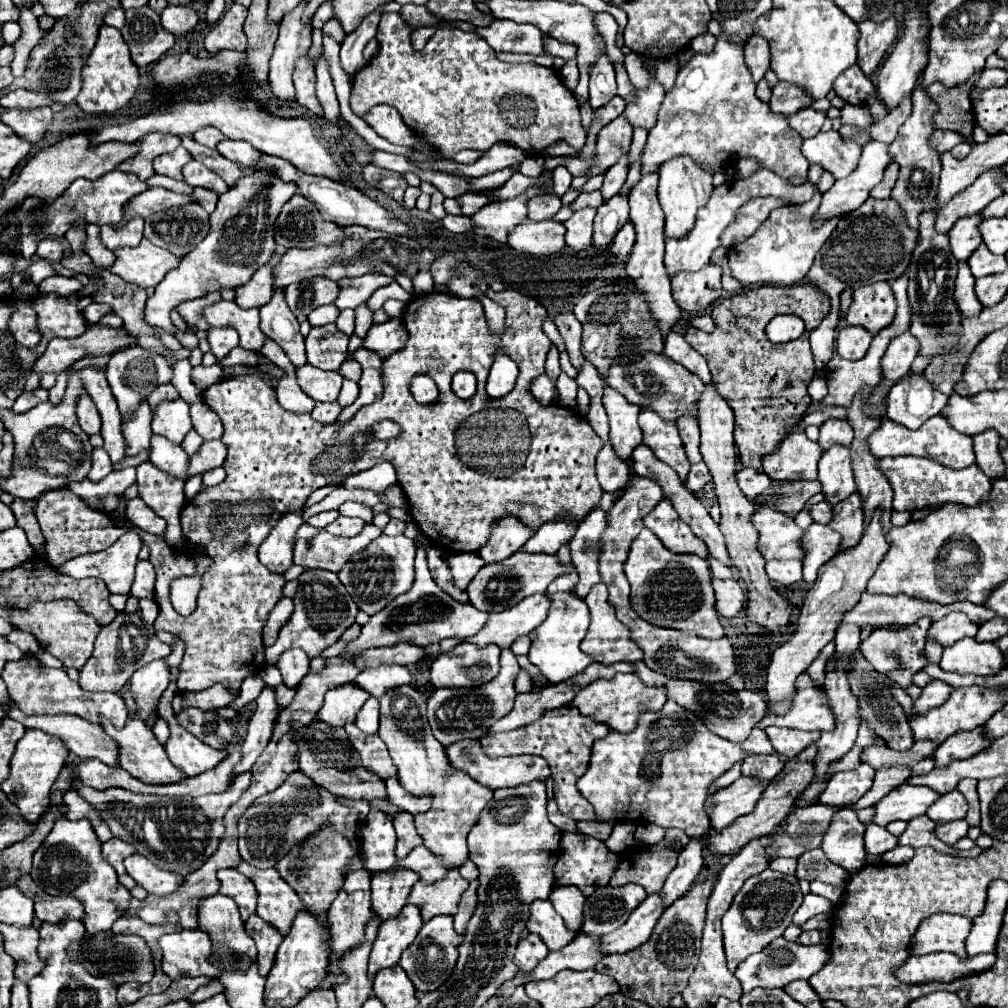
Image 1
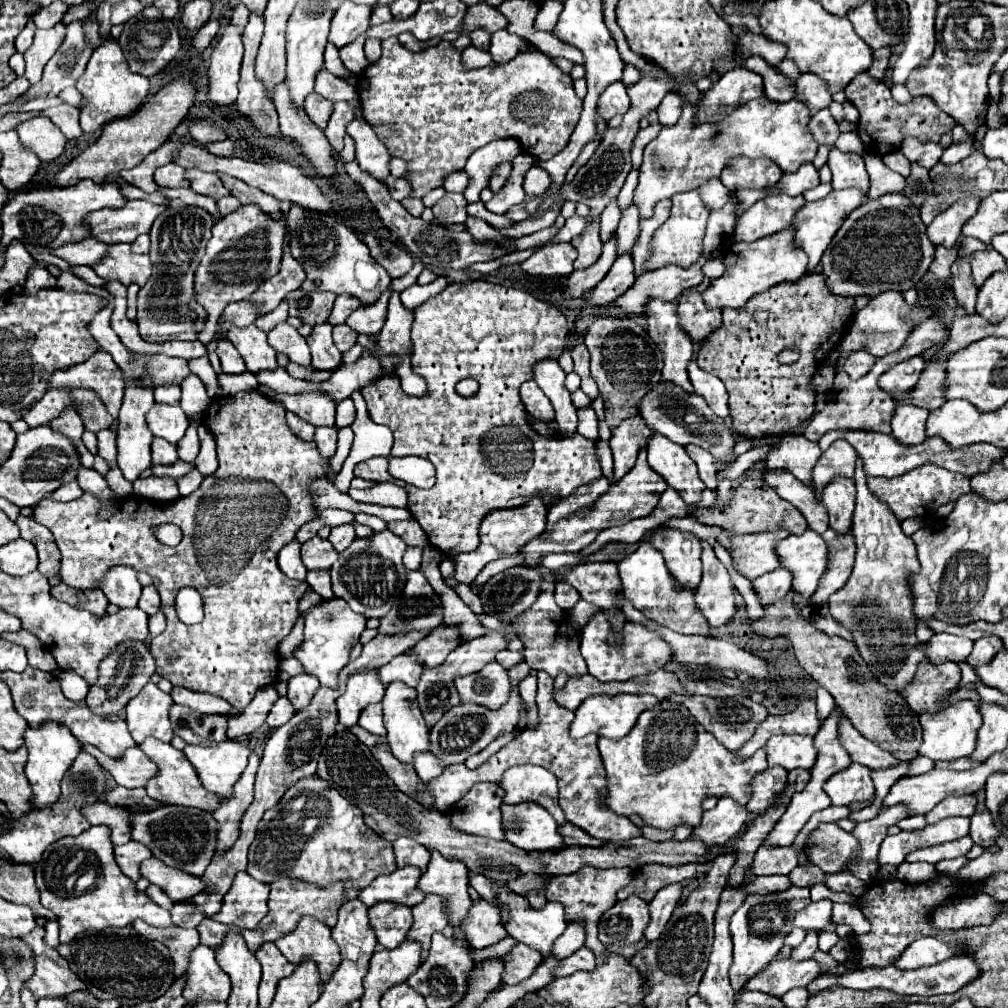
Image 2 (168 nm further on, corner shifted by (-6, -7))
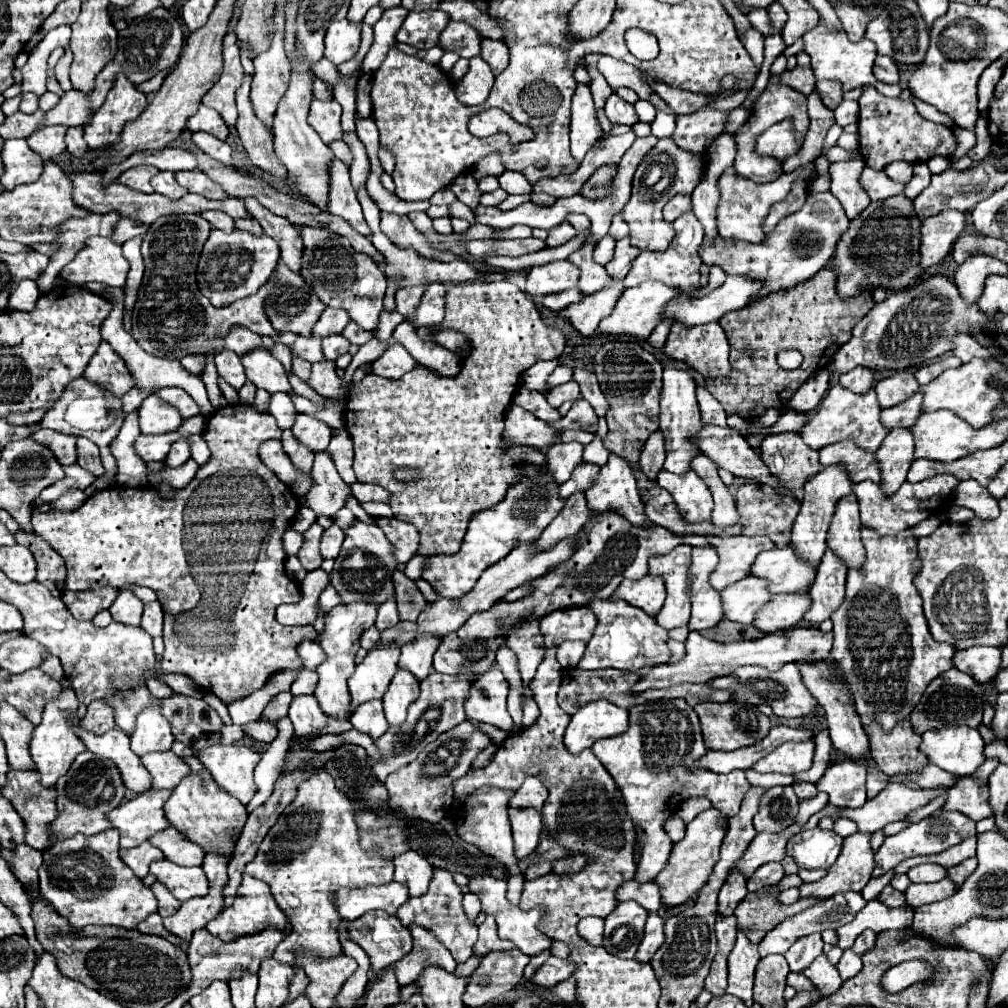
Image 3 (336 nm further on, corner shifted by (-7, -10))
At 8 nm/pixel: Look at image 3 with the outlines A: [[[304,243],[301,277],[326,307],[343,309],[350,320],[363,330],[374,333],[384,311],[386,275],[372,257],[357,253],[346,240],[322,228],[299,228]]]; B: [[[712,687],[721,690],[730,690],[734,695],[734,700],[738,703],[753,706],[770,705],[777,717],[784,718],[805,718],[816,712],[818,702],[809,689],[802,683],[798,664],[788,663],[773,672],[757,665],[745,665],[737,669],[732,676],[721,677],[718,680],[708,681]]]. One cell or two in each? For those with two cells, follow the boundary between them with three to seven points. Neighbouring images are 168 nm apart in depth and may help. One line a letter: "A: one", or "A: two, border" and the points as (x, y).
A: one
B: one

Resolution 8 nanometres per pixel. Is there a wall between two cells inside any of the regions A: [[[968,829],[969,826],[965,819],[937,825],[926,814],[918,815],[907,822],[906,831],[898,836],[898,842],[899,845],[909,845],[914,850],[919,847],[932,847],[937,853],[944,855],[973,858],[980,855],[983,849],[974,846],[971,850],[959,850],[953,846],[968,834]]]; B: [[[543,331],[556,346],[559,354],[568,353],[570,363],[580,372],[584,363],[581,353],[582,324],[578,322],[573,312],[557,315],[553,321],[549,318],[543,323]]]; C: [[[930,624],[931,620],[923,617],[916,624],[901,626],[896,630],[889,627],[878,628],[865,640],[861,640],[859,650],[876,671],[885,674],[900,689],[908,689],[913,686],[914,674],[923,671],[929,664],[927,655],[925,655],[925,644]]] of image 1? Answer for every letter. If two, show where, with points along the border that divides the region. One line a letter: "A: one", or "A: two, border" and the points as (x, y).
A: two, border (936, 824), (934, 827), (935, 834), (943, 842), (952, 846)
B: two, border (553, 321), (564, 343), (565, 351)
C: one

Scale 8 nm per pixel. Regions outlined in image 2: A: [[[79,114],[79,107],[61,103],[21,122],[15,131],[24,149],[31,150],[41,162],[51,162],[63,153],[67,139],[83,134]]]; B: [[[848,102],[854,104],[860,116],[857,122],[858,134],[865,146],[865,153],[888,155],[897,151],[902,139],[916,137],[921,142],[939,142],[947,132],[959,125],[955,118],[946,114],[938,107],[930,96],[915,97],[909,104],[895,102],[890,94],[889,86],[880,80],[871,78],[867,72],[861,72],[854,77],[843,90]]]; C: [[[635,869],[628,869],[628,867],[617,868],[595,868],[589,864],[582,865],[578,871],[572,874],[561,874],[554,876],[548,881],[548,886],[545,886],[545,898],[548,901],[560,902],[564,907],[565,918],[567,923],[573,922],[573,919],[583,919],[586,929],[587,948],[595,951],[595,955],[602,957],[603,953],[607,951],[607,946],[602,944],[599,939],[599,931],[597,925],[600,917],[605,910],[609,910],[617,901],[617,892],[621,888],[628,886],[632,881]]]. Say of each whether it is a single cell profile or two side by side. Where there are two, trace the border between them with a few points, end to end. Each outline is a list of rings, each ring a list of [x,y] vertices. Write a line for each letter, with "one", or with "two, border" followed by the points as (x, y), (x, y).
A: two, border (39, 115), (46, 116), (66, 139)
B: one
C: one

